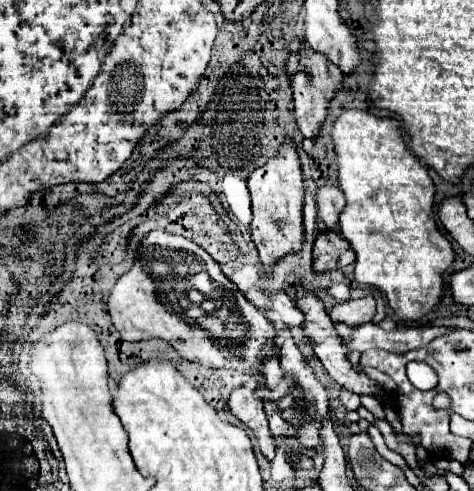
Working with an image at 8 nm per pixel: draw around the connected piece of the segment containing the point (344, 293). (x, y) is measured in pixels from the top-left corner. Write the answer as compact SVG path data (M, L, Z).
M333 284L328 289L328 293L340 302L344 302L351 299L350 288L344 284Z

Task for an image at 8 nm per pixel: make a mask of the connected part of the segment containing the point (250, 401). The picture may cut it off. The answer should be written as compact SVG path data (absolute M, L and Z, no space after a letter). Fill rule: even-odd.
M241 386L241 388L235 388L231 390L231 396L229 396L229 410L243 422L247 424L253 434L257 436L259 440L259 448L261 452L273 460L275 456L275 440L269 432L269 424L267 424L267 416L265 416L265 410L263 410L263 400L255 396L255 388L247 388L247 386Z

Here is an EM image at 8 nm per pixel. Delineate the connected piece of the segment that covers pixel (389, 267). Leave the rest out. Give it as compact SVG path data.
M345 110L331 130L333 150L337 156L339 188L347 202L339 214L339 232L357 254L355 280L385 292L389 306L401 320L423 318L441 298L441 274L453 262L451 242L441 236L433 218L435 188L419 158L403 142L399 122L395 118L377 118L365 110Z

